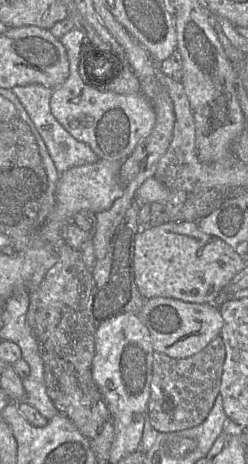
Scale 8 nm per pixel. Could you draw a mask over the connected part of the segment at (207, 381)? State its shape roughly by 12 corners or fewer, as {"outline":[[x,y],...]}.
{"outline":[[225,344],[171,358],[154,350],[151,426],[200,425],[220,394]]}

